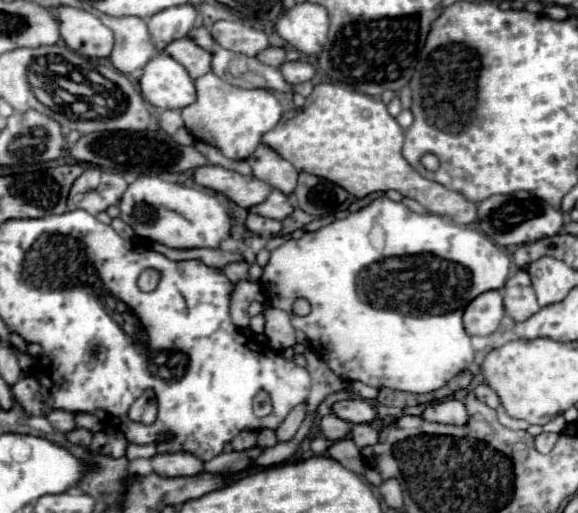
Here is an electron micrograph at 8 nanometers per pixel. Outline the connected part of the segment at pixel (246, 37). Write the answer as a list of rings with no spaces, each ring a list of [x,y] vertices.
[[[220,20],[210,28],[212,38],[232,52],[240,52],[246,56],[256,56],[258,52],[270,46],[268,34],[264,30],[256,30],[244,22],[228,22]]]

